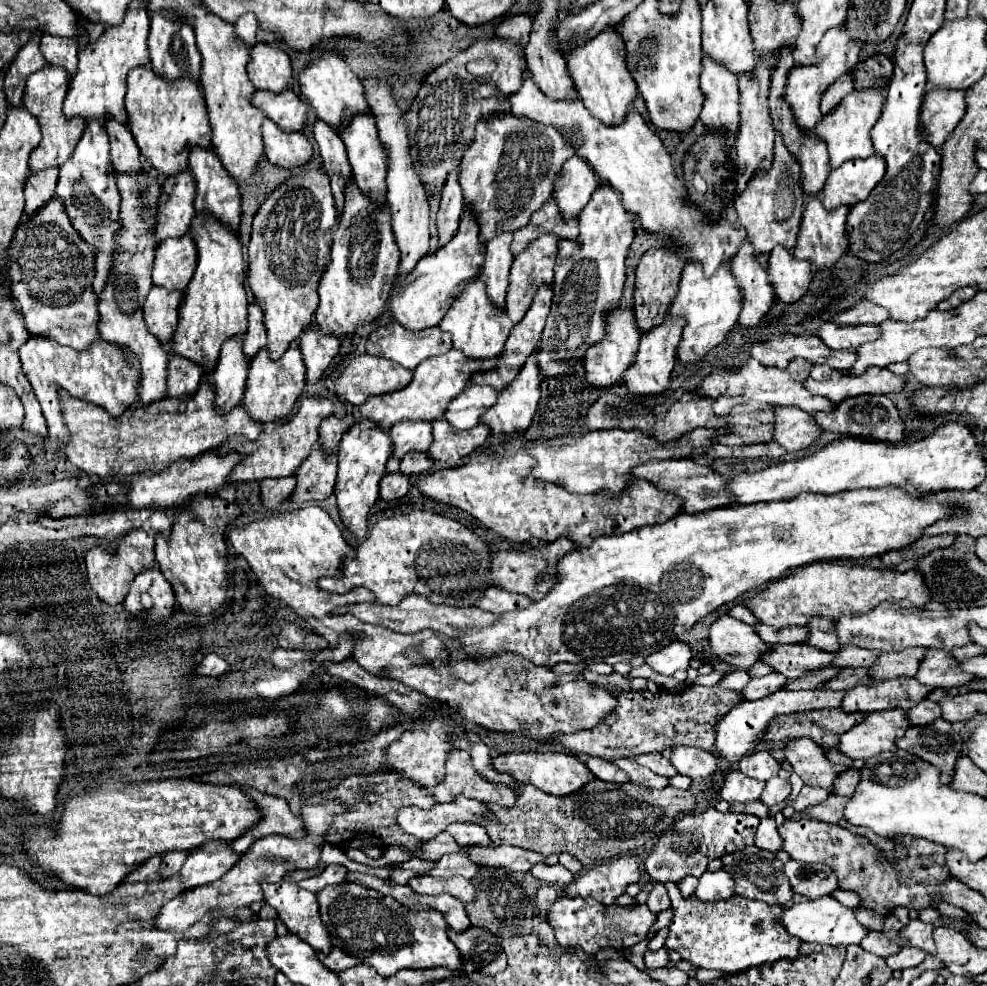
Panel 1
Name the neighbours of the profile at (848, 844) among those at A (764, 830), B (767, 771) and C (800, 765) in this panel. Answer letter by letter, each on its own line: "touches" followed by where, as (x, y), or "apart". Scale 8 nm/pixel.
A: touches (780, 837)
B: apart
C: apart

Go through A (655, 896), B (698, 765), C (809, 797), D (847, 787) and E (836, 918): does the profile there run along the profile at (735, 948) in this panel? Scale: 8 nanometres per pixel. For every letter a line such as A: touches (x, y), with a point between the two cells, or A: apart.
A: touches (667, 894)
B: apart
C: apart
D: apart
E: touches (784, 927)

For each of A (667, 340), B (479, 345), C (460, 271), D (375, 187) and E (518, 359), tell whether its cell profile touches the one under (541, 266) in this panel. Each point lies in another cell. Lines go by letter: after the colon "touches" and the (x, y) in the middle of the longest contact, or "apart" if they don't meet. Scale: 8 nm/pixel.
A: apart
B: touches (508, 315)
C: apart
D: apart
E: touches (532, 300)

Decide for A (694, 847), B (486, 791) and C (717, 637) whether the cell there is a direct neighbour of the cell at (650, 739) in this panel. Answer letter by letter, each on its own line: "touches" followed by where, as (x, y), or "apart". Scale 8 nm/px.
A: apart
B: apart
C: apart

